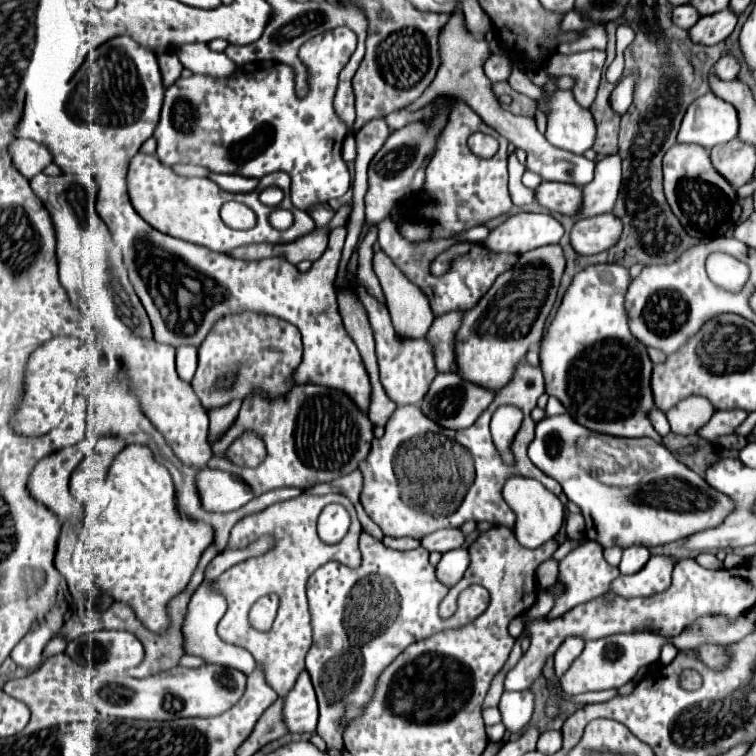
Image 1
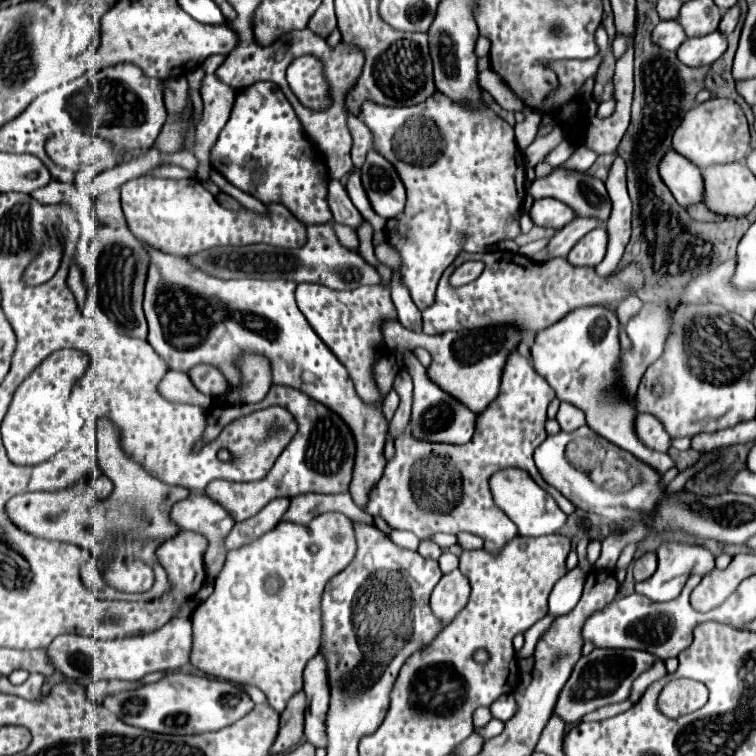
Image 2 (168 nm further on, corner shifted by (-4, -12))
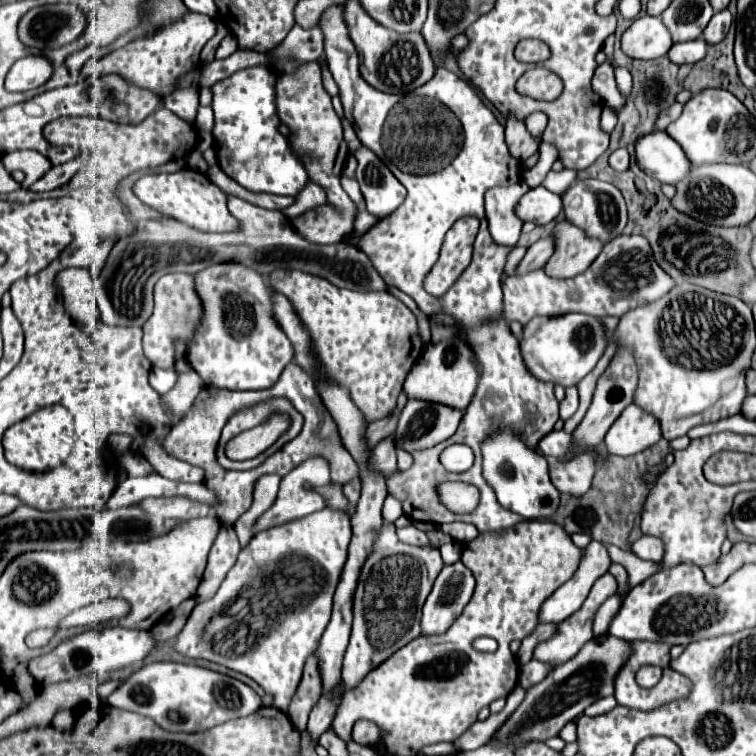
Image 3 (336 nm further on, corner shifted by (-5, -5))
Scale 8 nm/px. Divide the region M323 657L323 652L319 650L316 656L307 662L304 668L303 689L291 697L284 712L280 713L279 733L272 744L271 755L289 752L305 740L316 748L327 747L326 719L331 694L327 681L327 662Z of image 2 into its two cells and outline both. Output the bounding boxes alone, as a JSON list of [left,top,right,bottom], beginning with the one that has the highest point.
[[303,651,330,748],[271,690,307,755]]

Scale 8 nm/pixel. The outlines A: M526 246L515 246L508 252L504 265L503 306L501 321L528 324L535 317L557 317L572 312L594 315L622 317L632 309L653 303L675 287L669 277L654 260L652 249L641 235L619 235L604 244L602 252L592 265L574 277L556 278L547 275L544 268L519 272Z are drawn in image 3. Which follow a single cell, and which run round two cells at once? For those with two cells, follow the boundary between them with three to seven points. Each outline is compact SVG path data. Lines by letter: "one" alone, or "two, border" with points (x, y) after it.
A: one

